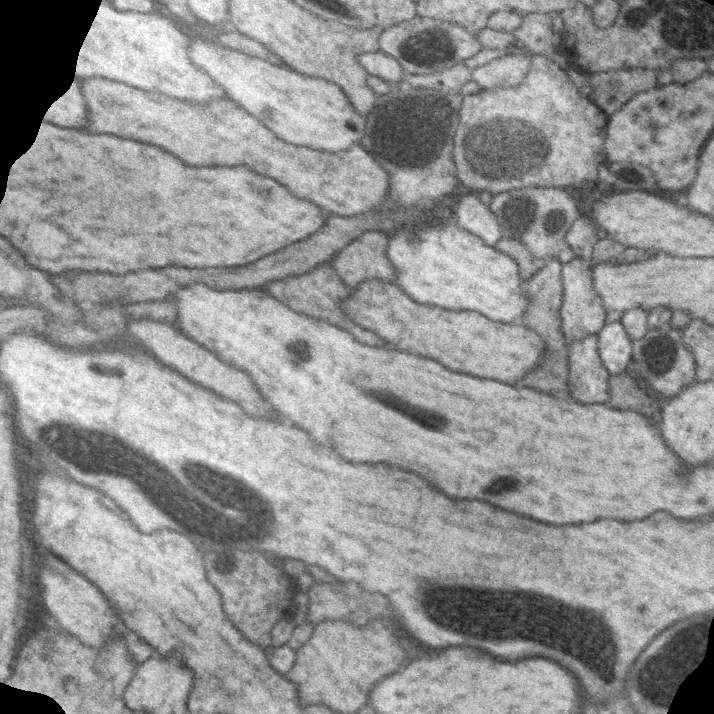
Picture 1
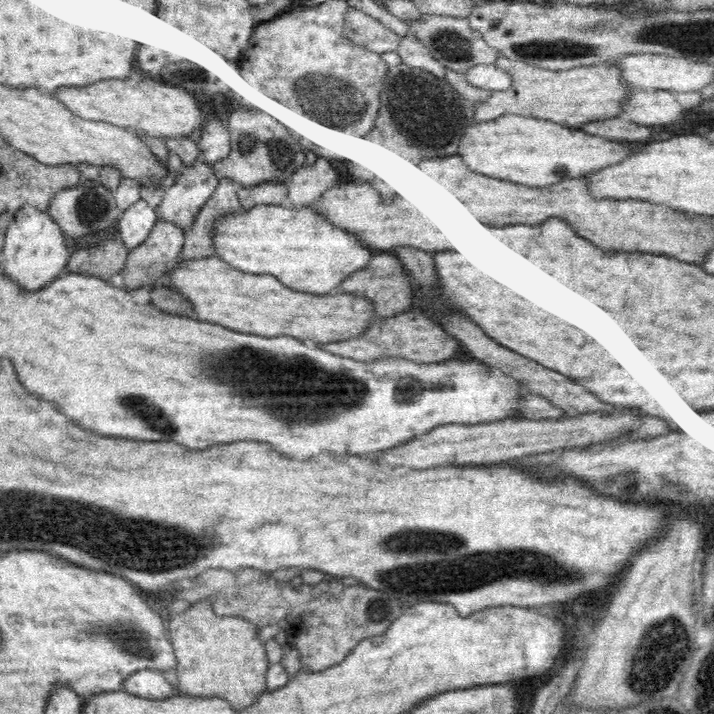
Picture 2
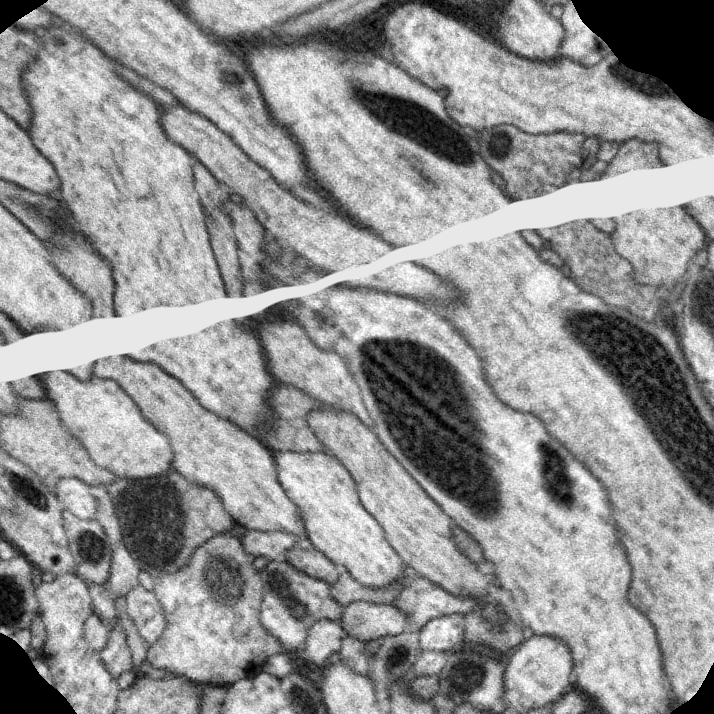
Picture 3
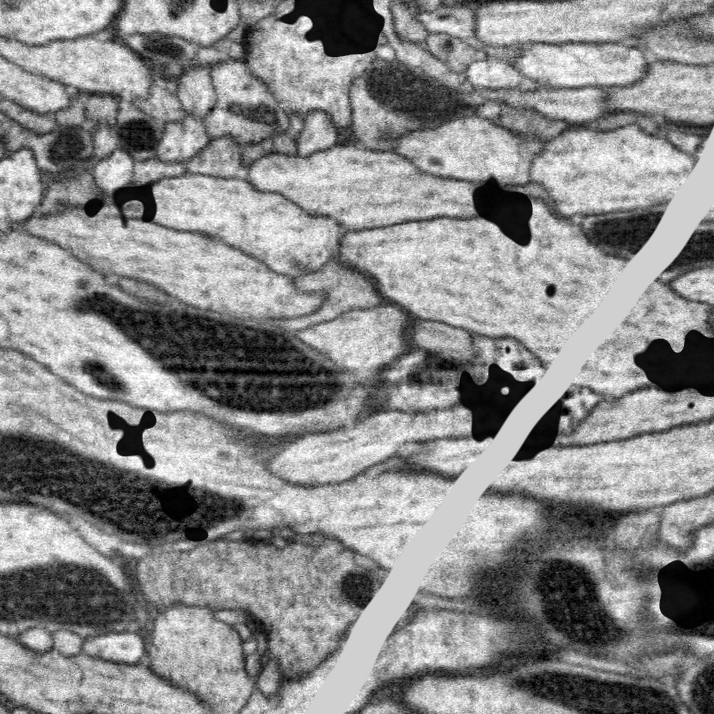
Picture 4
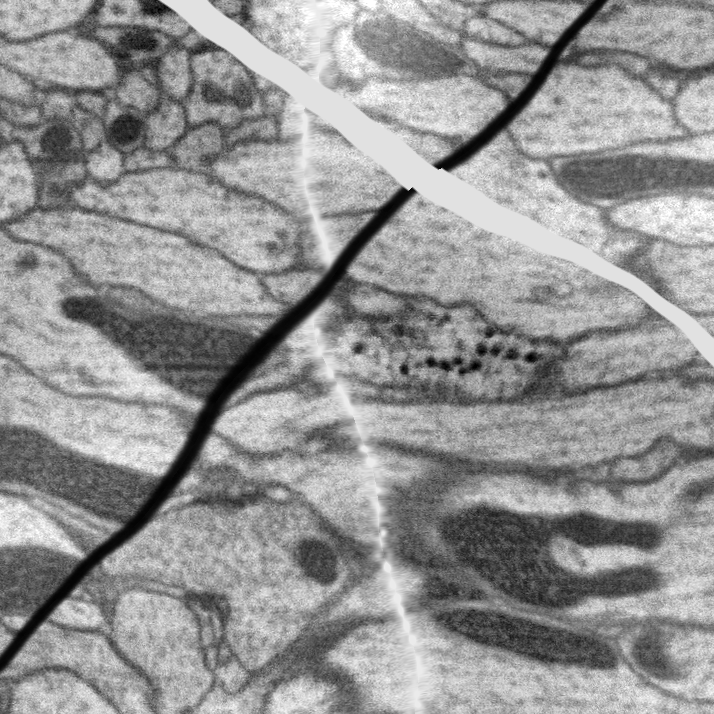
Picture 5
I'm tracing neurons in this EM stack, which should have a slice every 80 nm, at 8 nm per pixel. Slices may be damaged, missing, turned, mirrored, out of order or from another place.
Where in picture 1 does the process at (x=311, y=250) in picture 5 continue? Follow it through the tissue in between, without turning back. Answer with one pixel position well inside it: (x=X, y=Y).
(x=69, y=199)

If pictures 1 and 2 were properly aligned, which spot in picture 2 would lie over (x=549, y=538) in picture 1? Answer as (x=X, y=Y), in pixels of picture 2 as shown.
(x=94, y=449)

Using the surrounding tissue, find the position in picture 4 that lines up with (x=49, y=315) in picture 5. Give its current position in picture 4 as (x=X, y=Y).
(x=54, y=309)

